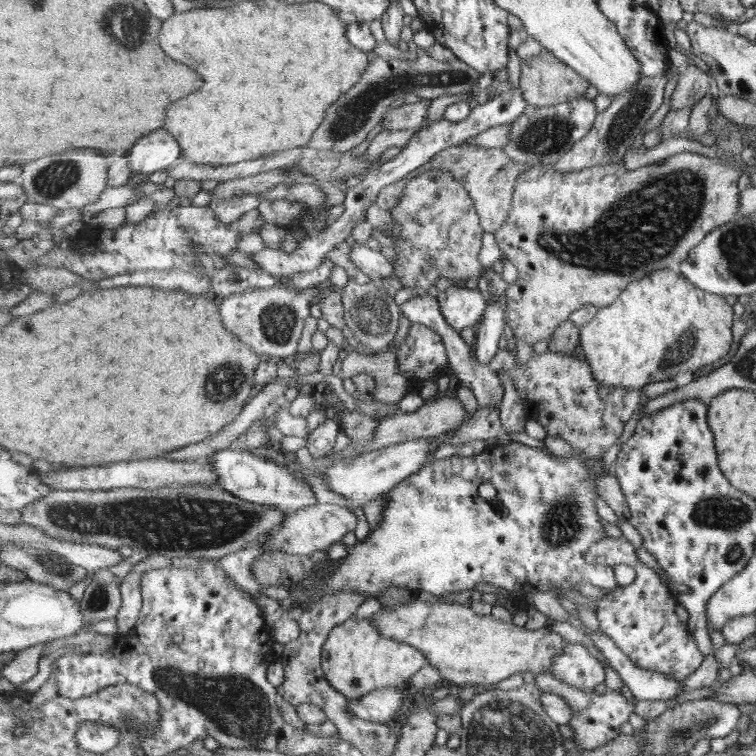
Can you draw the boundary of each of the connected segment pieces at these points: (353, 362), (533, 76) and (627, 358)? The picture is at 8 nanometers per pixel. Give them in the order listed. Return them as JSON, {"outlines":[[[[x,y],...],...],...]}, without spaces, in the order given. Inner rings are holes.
{"outlines":[[[[401,312],[399,330],[392,342],[392,347],[375,356],[353,350],[349,357],[342,362],[342,377],[353,379],[357,375],[369,374],[375,380],[375,390],[370,394],[373,400],[394,405],[401,402],[408,394],[407,380],[399,370],[399,360],[397,360],[395,349],[407,337],[412,323],[405,313]]],[[[543,48],[541,52],[521,61],[520,88],[524,91],[525,100],[530,108],[558,105],[571,101],[585,94],[585,90],[591,88],[592,83],[576,72],[573,67],[565,64],[549,49]]],[[[661,269],[645,276],[638,282],[631,283],[621,294],[620,298],[615,303],[598,309],[597,315],[593,320],[589,321],[585,326],[580,327],[580,346],[585,356],[585,360],[591,365],[593,369],[593,377],[605,385],[615,385],[627,387],[629,389],[637,389],[641,392],[643,386],[651,384],[651,382],[661,382],[661,380],[672,380],[673,376],[677,376],[679,372],[693,373],[707,364],[719,365],[723,362],[724,358],[729,354],[729,350],[733,348],[733,320],[735,320],[735,310],[733,304],[727,302],[725,296],[721,296],[712,292],[707,292],[697,287],[683,275],[679,269]]]]}

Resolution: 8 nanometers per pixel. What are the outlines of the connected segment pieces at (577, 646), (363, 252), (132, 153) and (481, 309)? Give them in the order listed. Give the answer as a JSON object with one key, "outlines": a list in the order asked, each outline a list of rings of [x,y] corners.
{"outlines":[[[[569,642],[565,646],[565,652],[555,658],[551,673],[568,685],[585,691],[593,691],[595,686],[605,682],[605,667],[580,643]]],[[[354,243],[350,251],[350,258],[360,272],[369,276],[373,281],[392,277],[395,274],[395,266],[389,258],[385,258],[381,251],[369,249],[368,245]]],[[[164,127],[139,139],[126,155],[132,172],[153,174],[168,170],[181,159],[181,145]]],[[[454,285],[438,292],[441,310],[445,320],[454,330],[461,332],[465,328],[476,329],[484,319],[485,309],[489,306],[487,296],[477,289],[464,285]]]]}

